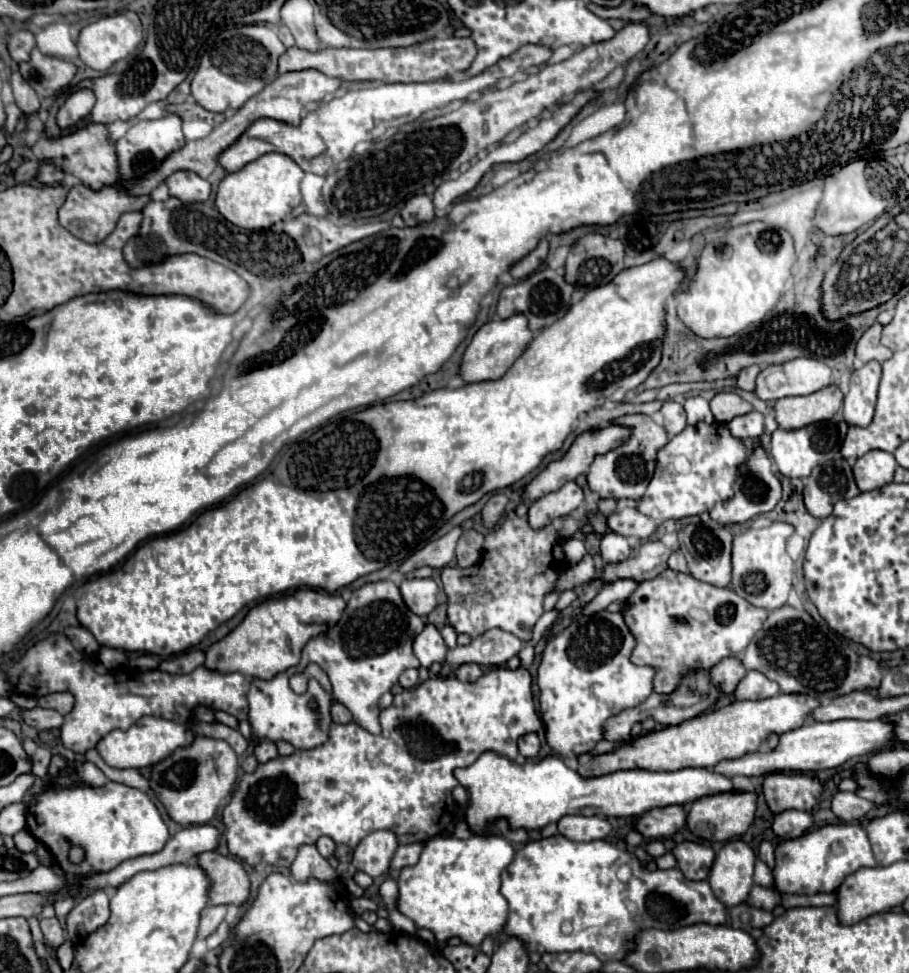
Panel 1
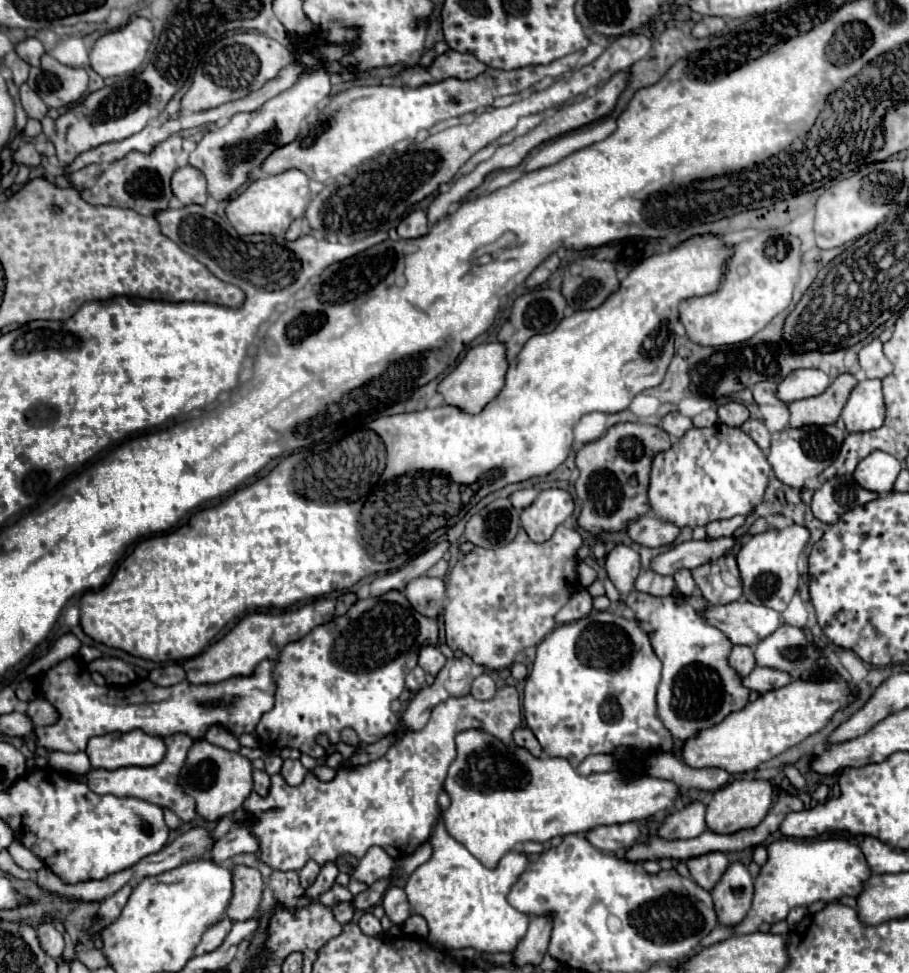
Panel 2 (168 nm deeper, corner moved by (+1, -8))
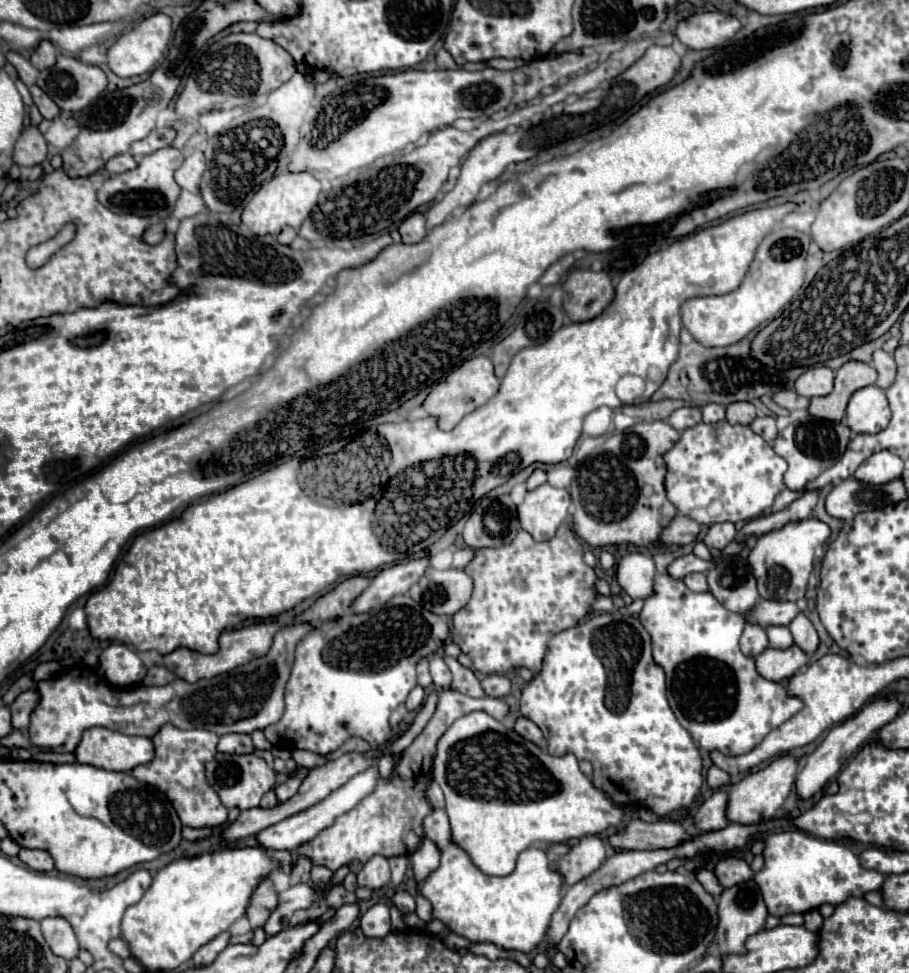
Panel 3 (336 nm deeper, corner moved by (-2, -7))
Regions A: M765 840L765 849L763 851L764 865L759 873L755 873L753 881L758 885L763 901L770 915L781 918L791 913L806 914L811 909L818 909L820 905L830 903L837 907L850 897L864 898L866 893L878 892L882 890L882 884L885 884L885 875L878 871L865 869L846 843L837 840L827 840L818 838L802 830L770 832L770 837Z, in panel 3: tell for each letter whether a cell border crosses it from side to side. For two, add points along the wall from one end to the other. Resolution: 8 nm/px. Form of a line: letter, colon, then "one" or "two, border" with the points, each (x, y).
A: one

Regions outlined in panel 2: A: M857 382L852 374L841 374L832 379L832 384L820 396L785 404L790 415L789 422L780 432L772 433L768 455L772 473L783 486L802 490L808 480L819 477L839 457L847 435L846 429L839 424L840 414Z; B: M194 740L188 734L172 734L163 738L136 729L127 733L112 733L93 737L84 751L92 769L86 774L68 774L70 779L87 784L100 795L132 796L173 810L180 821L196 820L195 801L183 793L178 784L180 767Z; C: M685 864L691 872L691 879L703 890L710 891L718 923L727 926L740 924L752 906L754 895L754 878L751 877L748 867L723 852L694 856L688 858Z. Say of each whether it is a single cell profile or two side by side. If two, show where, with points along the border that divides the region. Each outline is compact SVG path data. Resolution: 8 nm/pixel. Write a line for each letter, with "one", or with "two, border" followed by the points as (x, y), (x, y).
A: two, border (838, 422), (803, 425), (800, 427), (788, 426)
B: two, border (164, 738), (166, 752), (154, 765), (146, 767), (134, 765), (117, 769), (92, 768)
C: two, border (731, 859), (721, 875), (710, 891)

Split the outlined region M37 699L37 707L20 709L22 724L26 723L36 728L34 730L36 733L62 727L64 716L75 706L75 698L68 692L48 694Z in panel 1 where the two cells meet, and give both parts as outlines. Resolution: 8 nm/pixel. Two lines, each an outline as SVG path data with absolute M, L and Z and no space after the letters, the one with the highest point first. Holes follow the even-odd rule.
M68 692L48 694L37 697L37 699L37 707L57 710L62 716L66 716L66 714L70 713L72 707L75 706L75 698Z
M34 707L29 709L20 709L22 724L28 724L36 728L34 732L46 731L49 729L58 729L63 726L64 716L57 710Z

